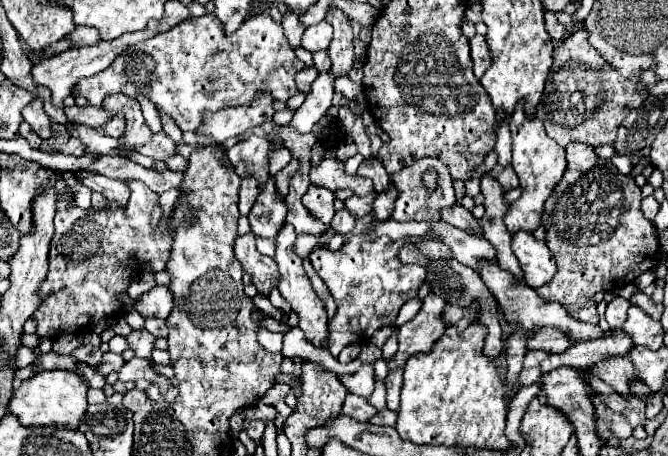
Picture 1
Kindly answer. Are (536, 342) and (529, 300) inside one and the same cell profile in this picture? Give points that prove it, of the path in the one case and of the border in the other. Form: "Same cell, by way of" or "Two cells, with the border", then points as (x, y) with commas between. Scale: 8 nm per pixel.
Two cells, with the border (539, 328), (555, 326), (556, 328), (562, 329), (564, 332), (567, 332), (568, 336), (572, 337), (572, 340), (577, 340), (578, 342)

